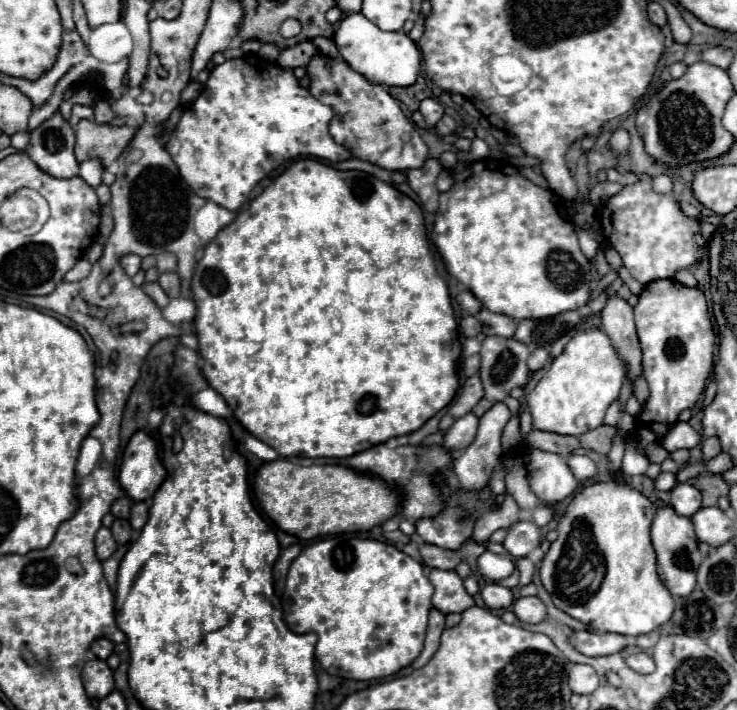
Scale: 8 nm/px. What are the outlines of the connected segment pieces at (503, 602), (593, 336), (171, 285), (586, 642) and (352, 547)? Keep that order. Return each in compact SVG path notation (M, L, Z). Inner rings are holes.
M487 584L481 590L481 596L483 596L483 602L487 604L487 608L491 608L491 610L505 610L513 602L511 590L501 584Z
M599 328L577 332L565 350L553 360L547 374L539 380L525 402L533 418L533 428L563 436L581 436L603 424L605 410L619 398L625 368L613 350L607 334Z
M177 272L161 274L159 276L159 286L165 290L165 294L169 298L179 298L179 276L177 276Z
M573 630L569 634L569 644L585 656L609 656L621 652L629 646L627 636L621 634L599 634L589 630Z
M325 538L325 540L317 540L313 544L309 544L291 564L289 574L287 574L287 582L289 582L289 590L285 586L283 592L283 612L285 612L285 622L293 632L315 632L317 634L317 646L315 646L315 656L319 660L319 664L333 676L339 678L353 678L353 680L377 680L377 678L385 678L385 676L393 676L397 674L401 668L409 666L419 652L423 650L423 640L425 640L425 630L427 630L427 616L431 610L431 596L433 596L433 586L429 582L429 578L423 572L421 562L413 560L411 556L407 556L405 552L393 548L391 544L380 542L379 540L371 540L371 538Z

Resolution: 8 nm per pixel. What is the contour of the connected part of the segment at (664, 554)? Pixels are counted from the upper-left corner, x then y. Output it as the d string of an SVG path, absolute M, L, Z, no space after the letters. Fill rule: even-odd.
M663 504L657 508L653 524L651 524L651 538L657 552L657 566L661 580L669 588L673 596L689 596L695 588L695 574L703 562L703 556L699 552L699 540L695 536L695 530L691 528L691 520L685 516L679 516L669 504Z

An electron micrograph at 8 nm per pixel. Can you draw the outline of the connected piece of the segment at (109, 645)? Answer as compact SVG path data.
M97 638L93 644L91 644L91 652L101 658L101 660L107 660L113 652L113 642L109 638Z

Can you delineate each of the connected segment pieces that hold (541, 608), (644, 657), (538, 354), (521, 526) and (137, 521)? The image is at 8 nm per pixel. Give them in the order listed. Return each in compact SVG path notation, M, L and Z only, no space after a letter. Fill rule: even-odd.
M529 596L529 598L519 598L513 604L513 612L521 622L529 622L529 624L537 624L545 618L545 604L537 598L537 596Z
M639 652L639 654L629 654L627 658L629 668L633 668L639 674L651 674L655 670L655 662L651 660L649 652Z
M535 348L527 360L527 366L531 372L537 372L547 364L547 360L549 360L549 352L545 348Z
M515 522L507 530L507 538L505 538L503 546L511 556L523 558L533 548L537 548L539 542L541 542L541 530L533 522Z
M135 502L131 506L131 518L129 518L129 522L131 522L131 526L135 530L141 530L143 524L147 522L147 516L149 516L149 504L147 502Z

